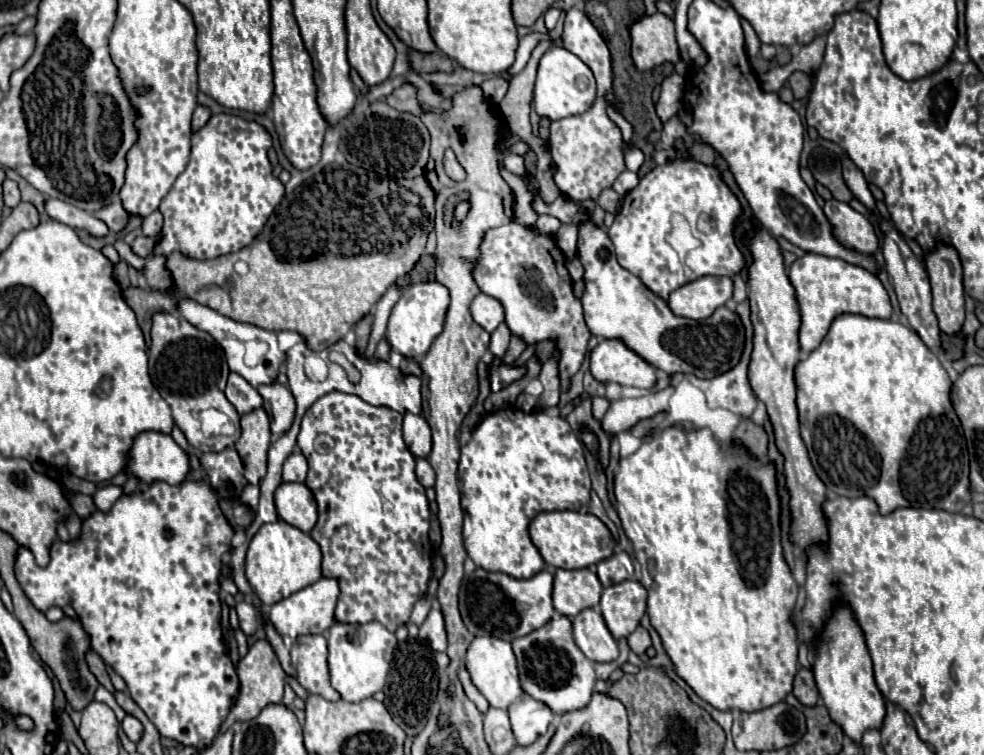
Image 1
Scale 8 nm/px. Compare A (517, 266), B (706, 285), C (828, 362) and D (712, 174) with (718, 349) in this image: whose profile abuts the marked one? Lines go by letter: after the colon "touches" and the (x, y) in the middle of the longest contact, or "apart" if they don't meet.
A: touches (584, 318)
B: touches (690, 317)
C: apart
D: touches (630, 271)

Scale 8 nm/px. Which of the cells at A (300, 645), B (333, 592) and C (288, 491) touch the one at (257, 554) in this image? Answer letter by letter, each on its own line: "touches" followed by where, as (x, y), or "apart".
A: apart
B: touches (293, 592)
C: touches (293, 525)

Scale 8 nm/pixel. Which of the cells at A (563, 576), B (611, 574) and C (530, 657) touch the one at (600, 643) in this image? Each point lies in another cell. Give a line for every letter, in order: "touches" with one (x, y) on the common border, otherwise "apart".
A: touches (583, 609)
B: apart
C: touches (576, 644)

